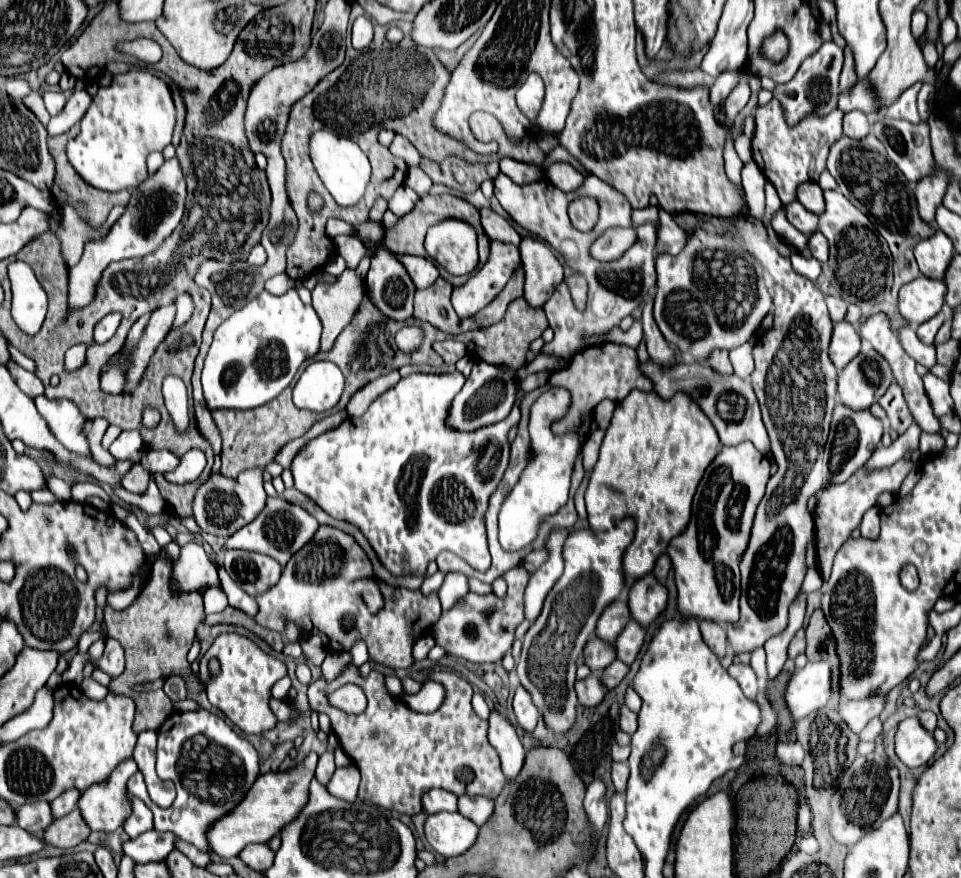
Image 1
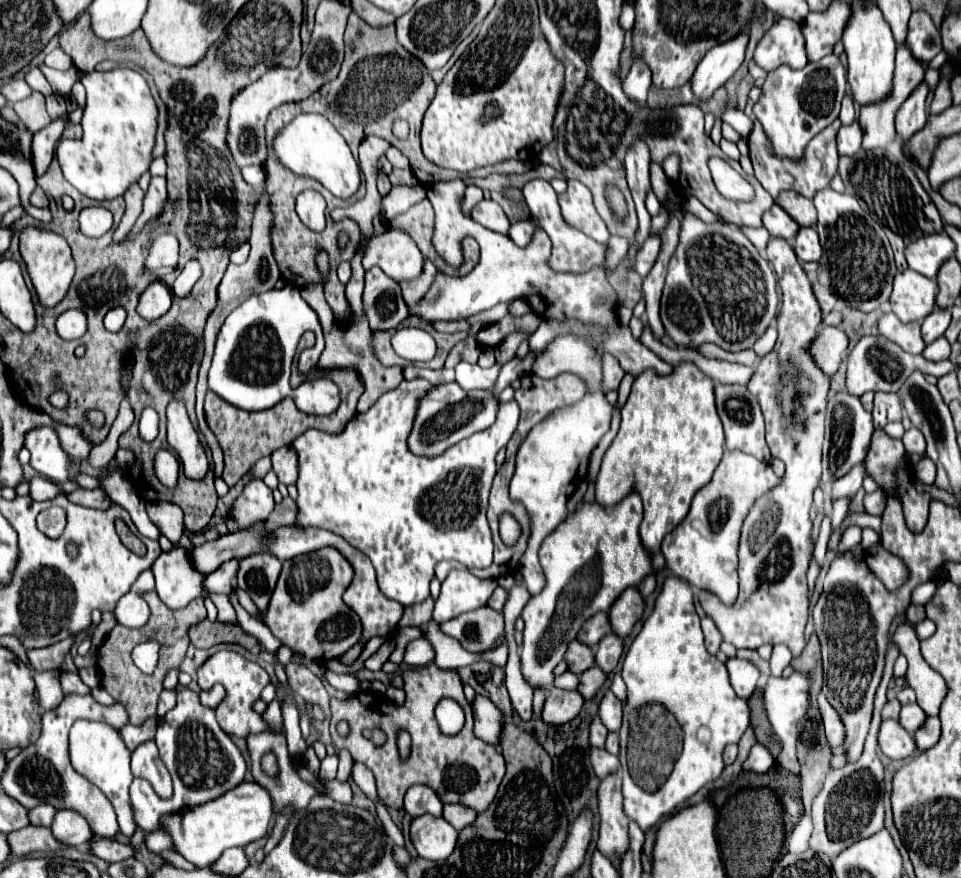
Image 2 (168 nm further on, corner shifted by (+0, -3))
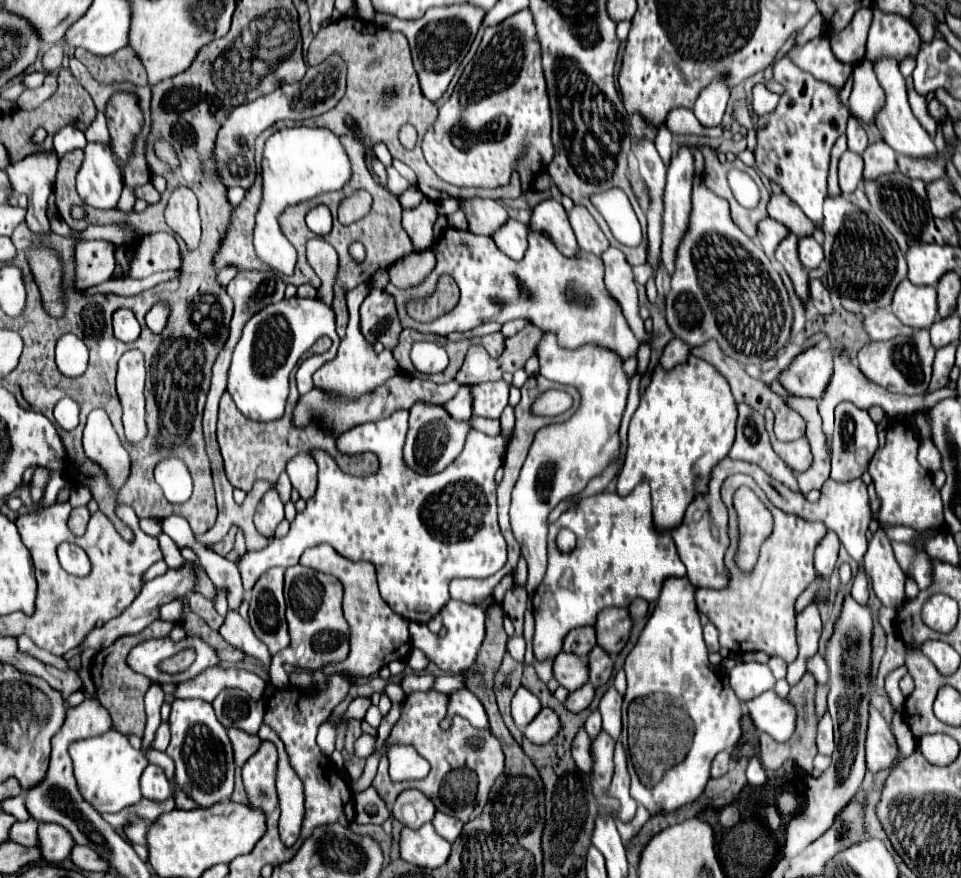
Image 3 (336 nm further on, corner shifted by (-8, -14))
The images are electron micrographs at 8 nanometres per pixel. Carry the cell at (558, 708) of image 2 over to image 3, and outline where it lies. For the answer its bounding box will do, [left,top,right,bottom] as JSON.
[524,708,560,744]

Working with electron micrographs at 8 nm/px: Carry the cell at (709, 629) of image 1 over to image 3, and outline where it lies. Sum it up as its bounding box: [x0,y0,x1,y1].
[704,622,720,652]

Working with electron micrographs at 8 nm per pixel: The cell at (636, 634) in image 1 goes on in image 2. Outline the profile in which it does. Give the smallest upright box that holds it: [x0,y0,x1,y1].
[596,633,624,673]

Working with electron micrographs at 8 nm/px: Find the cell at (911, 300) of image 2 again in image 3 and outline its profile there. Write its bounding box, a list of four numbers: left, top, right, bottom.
[892,280,936,328]

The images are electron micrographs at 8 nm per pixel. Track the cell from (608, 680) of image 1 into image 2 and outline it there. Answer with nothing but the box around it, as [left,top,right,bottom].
[578,665,606,699]

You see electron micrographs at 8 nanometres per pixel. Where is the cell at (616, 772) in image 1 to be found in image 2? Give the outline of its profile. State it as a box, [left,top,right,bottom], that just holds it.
[592,747,620,779]

